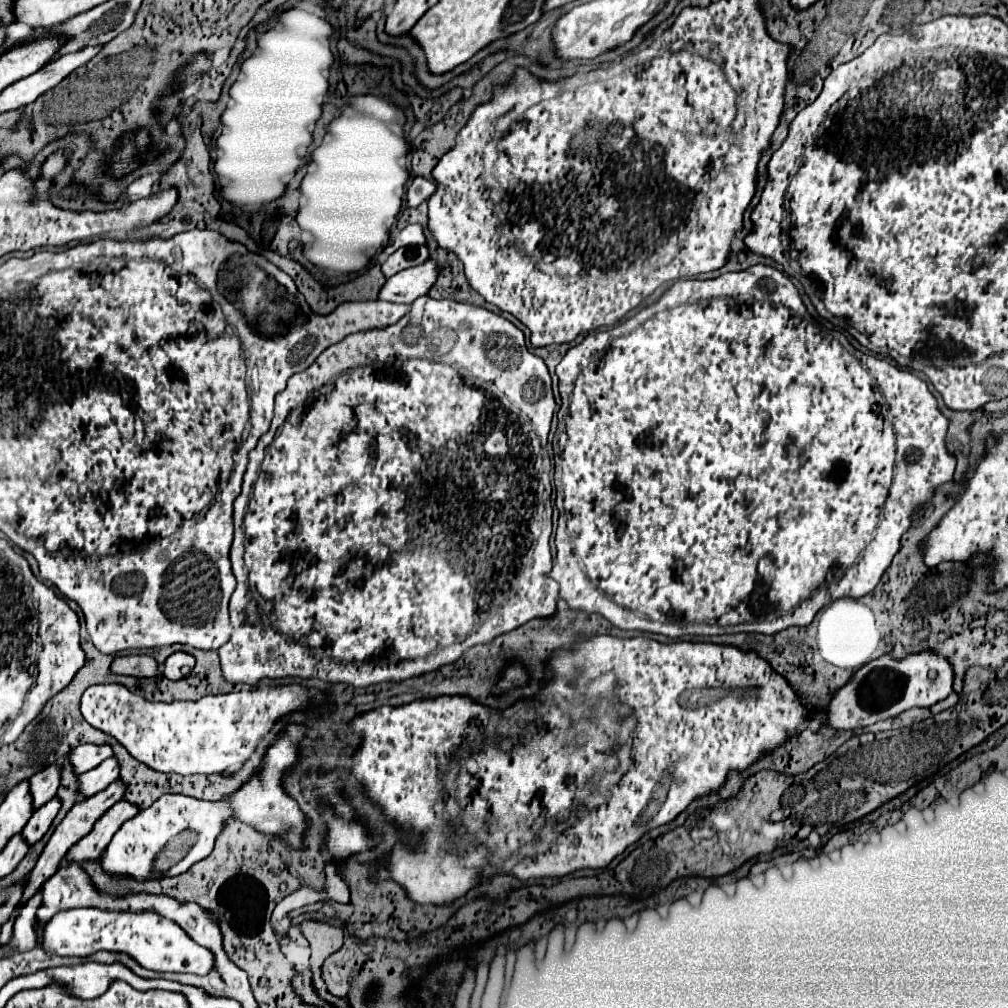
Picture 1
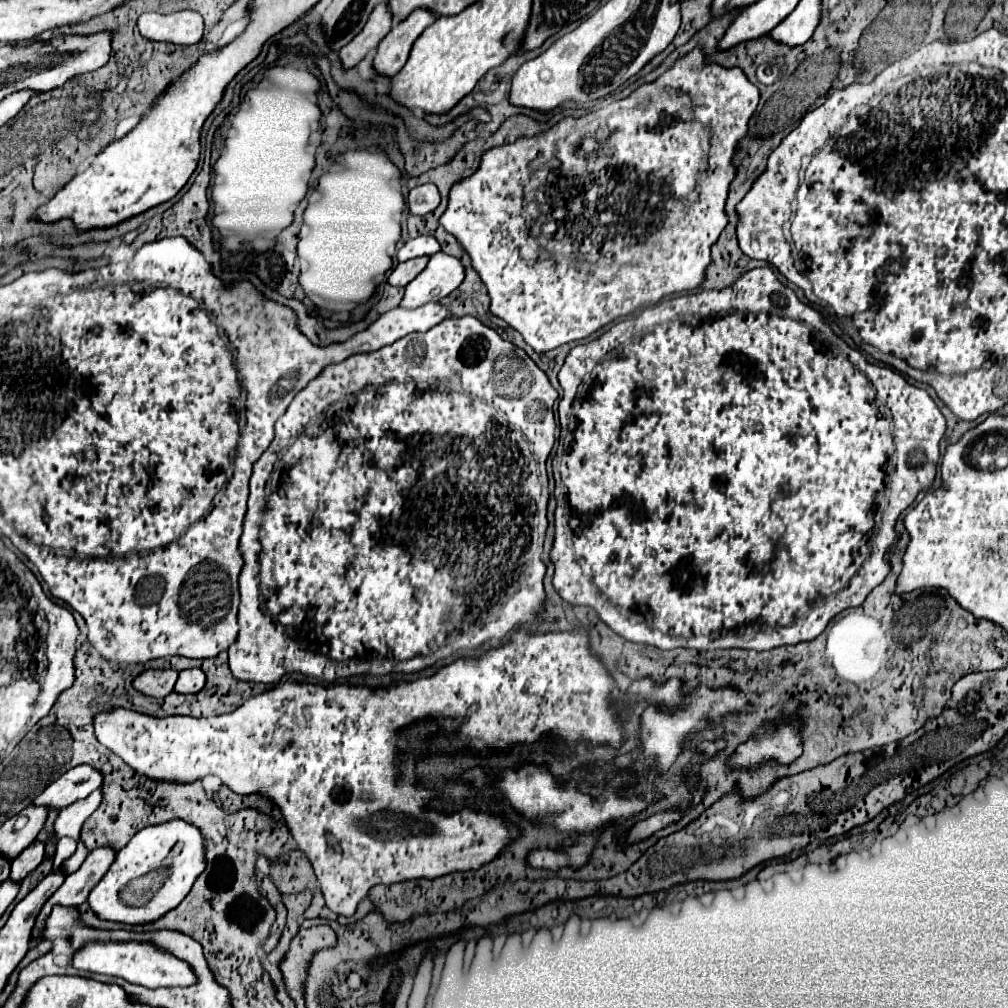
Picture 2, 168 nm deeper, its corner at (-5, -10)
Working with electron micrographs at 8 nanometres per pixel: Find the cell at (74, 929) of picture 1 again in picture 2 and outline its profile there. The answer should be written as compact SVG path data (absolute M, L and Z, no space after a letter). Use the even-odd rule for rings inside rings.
M88 942L88 946L76 950L76 958L72 958L72 966L76 966L78 970L120 976L128 982L142 984L148 988L196 984L196 972L192 970L192 966L188 966L188 962L180 962L180 958L172 958L168 950L160 950L160 946L152 946L152 942Z

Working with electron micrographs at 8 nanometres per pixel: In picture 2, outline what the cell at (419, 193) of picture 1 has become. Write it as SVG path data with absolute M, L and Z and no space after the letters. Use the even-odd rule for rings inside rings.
M434 184L416 186L408 194L408 210L410 210L410 214L424 216L424 214L436 210L438 204L440 204L440 192L438 192L438 188Z

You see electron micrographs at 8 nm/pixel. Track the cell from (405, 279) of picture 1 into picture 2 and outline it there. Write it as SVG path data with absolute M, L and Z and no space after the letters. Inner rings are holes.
M444 252L430 256L428 266L406 288L400 308L414 310L428 302L440 302L464 280L464 266Z

